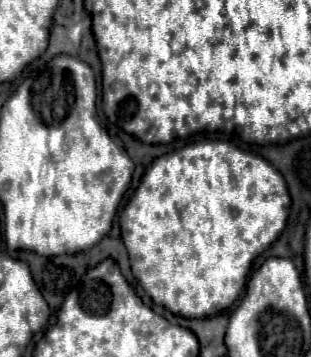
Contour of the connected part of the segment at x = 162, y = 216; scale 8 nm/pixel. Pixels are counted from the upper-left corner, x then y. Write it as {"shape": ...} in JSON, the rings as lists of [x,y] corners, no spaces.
{"shape":[[[204,139],[190,143],[184,148],[180,148],[180,150],[164,154],[164,156],[160,156],[160,158],[156,158],[152,162],[152,166],[142,176],[142,182],[140,182],[138,190],[134,192],[134,196],[126,204],[126,210],[124,210],[126,216],[124,216],[124,212],[120,216],[122,240],[124,240],[124,246],[126,246],[128,256],[130,256],[130,268],[134,272],[134,276],[138,278],[140,286],[144,288],[144,292],[156,304],[168,308],[172,314],[184,316],[184,318],[210,318],[210,316],[216,316],[216,312],[228,310],[240,298],[240,294],[242,294],[242,290],[246,286],[246,276],[250,274],[254,260],[266,248],[270,248],[278,240],[278,236],[284,232],[284,228],[288,224],[288,216],[290,216],[290,206],[292,206],[292,200],[290,200],[290,194],[288,194],[286,182],[282,180],[280,172],[268,160],[264,160],[262,156],[244,152],[243,149],[234,146],[232,142],[223,140]]]}

